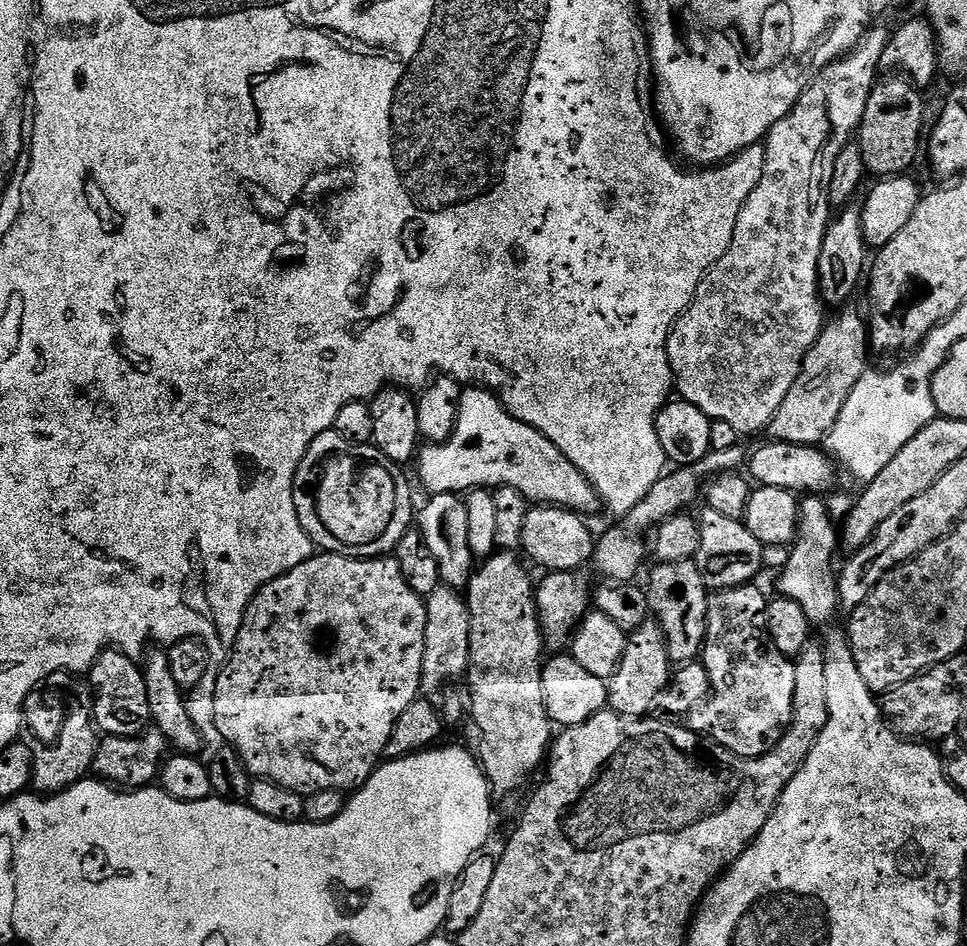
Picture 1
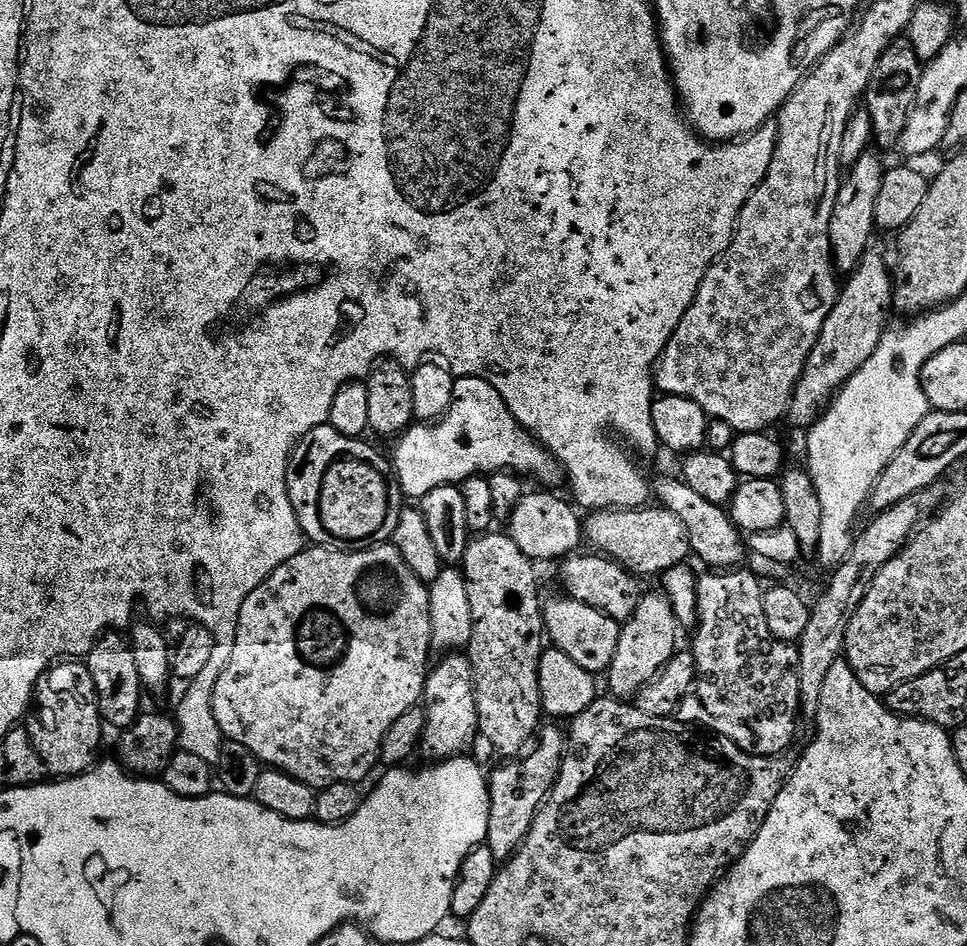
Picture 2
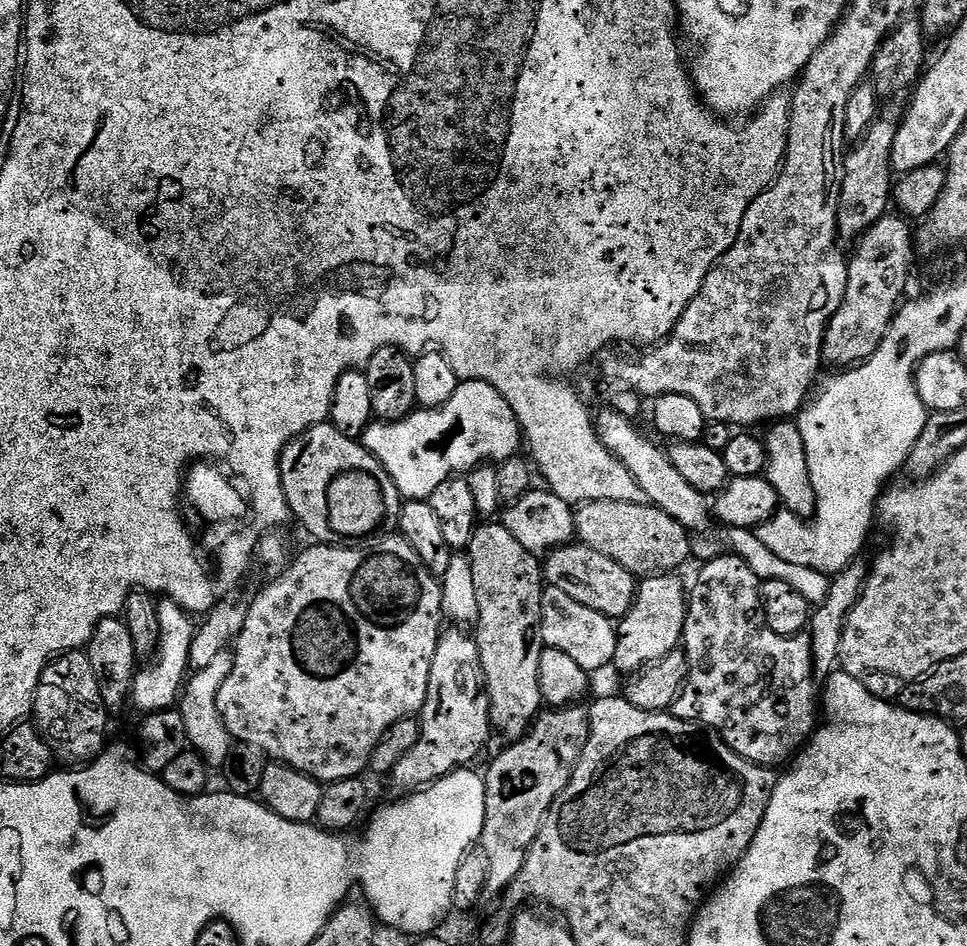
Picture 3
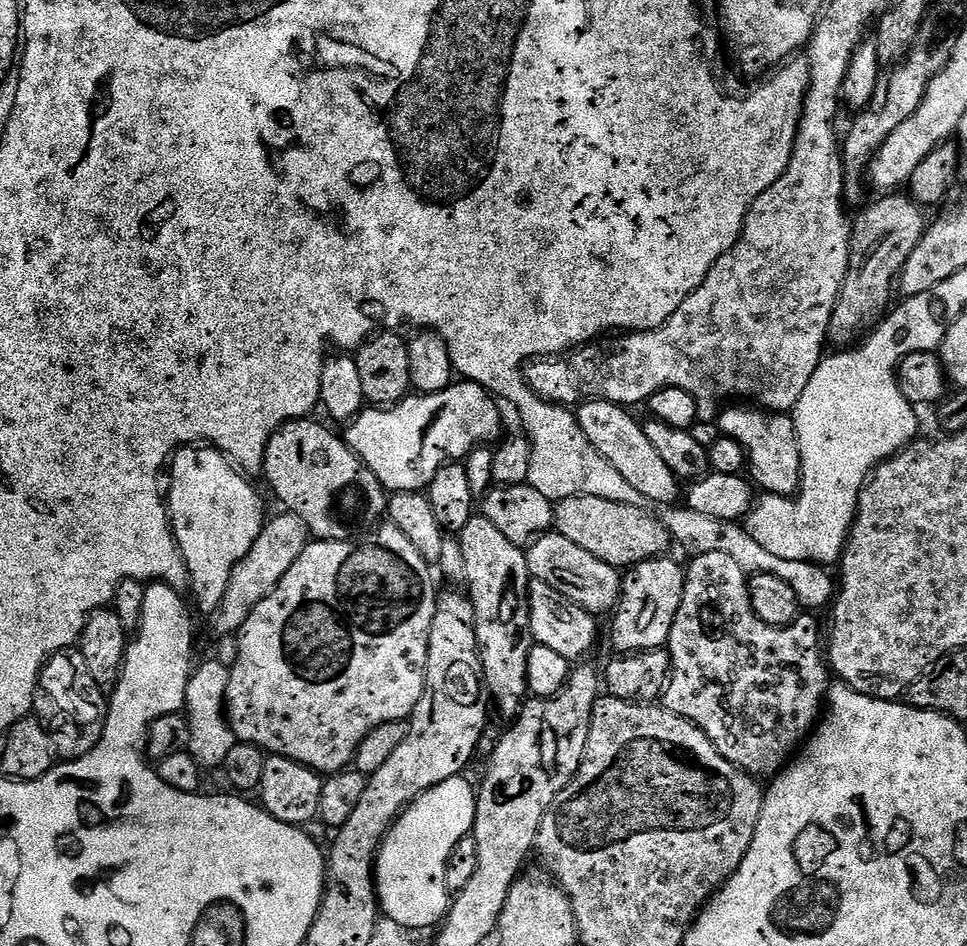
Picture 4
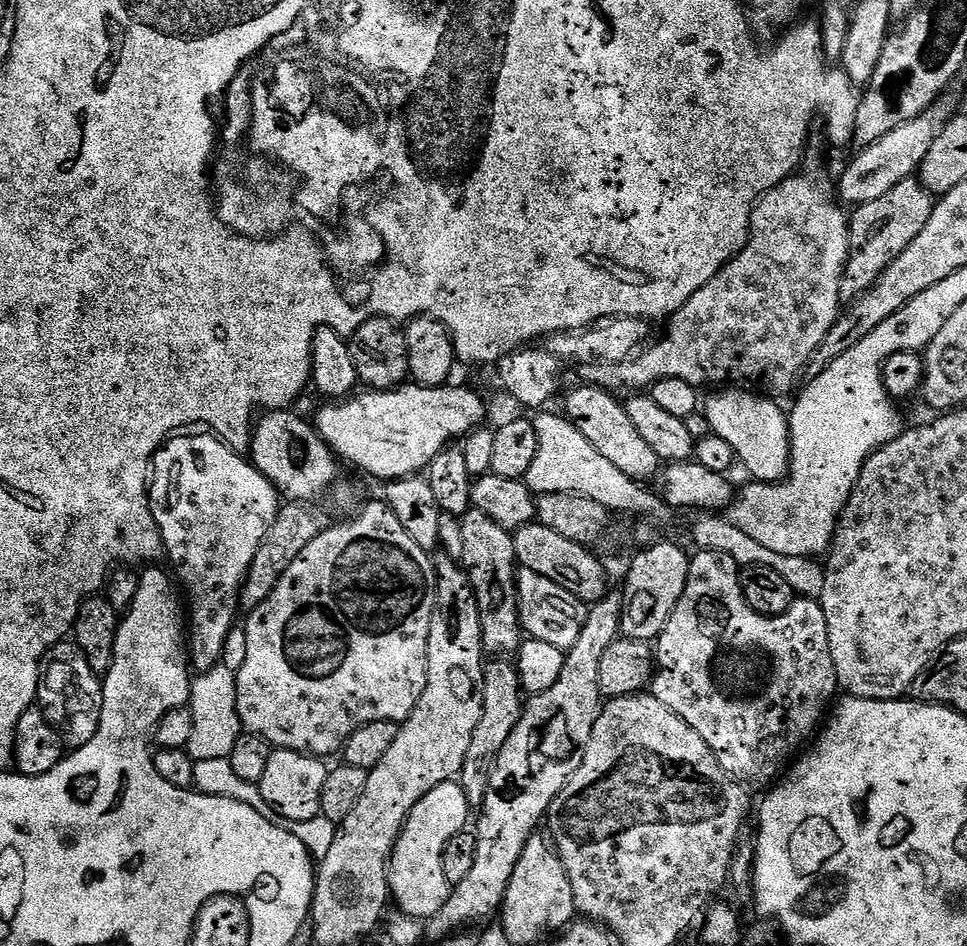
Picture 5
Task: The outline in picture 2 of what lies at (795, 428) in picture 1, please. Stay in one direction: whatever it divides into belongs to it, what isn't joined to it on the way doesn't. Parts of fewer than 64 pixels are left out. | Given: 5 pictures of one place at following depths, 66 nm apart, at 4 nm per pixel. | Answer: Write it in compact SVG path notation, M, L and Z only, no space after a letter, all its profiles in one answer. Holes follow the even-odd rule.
M876 246L869 247L860 265L843 281L836 297L836 305L828 311L826 322L822 326L822 334L818 334L818 342L810 354L796 383L792 400L788 404L787 419L801 430L807 430L824 415L828 405L836 399L836 393L844 384L878 350L881 338L886 331L884 311L892 308L892 290L894 287L894 272L887 260Z

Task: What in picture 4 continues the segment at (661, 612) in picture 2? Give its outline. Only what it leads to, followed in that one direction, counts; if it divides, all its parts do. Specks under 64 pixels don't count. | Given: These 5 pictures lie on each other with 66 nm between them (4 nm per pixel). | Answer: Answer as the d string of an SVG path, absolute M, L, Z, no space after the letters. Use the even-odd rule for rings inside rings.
M667 555L643 561L627 569L622 576L620 602L616 606L612 624L612 644L617 653L645 652L667 645L678 606L684 597L683 567L679 568Z

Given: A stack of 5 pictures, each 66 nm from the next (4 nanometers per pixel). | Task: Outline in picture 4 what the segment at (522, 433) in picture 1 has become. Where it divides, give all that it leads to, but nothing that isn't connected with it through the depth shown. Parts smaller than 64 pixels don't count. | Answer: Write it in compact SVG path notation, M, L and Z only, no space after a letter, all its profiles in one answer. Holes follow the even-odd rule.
M461 379L441 392L409 394L399 404L388 407L365 407L347 425L346 439L354 454L358 454L361 462L376 475L378 482L382 482L389 493L424 492L434 474L444 464L463 461L476 448L491 445L501 439L499 406L497 397L487 392L483 386L473 380Z

